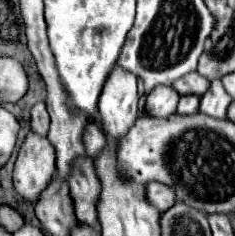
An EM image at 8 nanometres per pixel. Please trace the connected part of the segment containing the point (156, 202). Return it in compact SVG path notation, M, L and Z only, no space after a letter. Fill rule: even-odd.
M151 183L145 187L145 199L153 207L157 207L161 213L175 205L175 193L171 193L167 185L159 185L159 183Z

